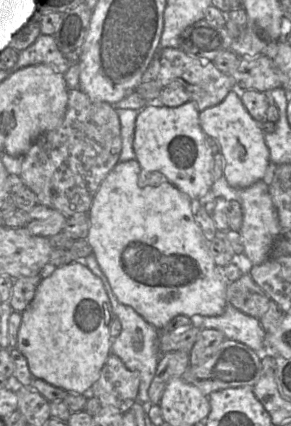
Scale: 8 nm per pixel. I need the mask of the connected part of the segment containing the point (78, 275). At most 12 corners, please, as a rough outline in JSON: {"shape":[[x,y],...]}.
{"shape":[[79,261],[41,272],[17,349],[33,378],[90,391],[117,318]]}

